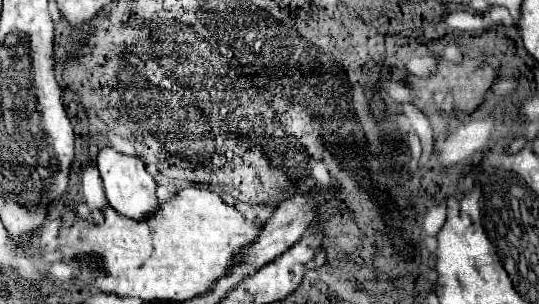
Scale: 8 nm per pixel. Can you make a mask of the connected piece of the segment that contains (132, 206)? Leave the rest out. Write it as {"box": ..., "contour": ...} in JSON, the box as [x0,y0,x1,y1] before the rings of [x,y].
{"box":[98,147,160,221],"contour":[[[104,147],[104,149],[100,149],[100,155],[98,155],[98,169],[104,179],[106,199],[120,215],[126,215],[128,219],[134,219],[134,221],[144,221],[150,213],[158,211],[160,205],[156,199],[156,181],[146,171],[140,157],[122,155],[116,149]]]}

